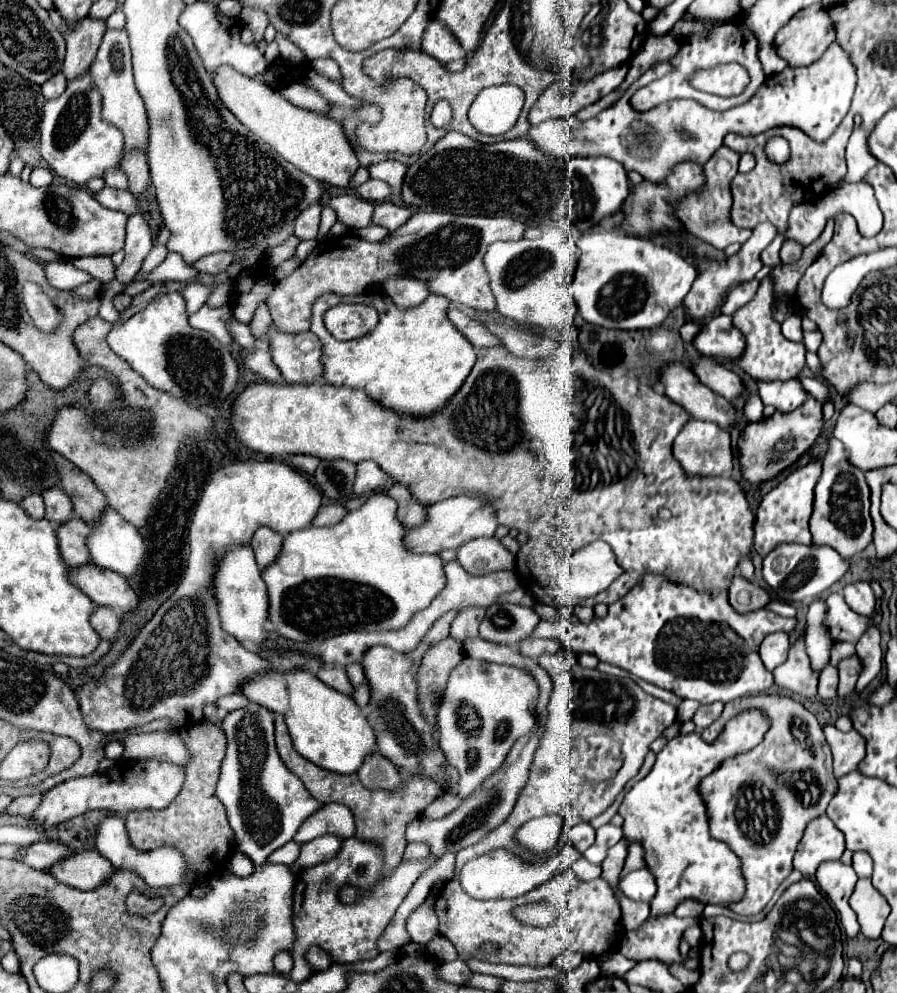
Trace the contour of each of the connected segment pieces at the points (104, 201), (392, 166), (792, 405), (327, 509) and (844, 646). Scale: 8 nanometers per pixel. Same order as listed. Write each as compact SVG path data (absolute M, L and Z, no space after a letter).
M105 186L101 192L95 192L93 196L101 206L105 206L109 210L125 212L127 216L137 212L137 202L135 202L135 198L131 196L129 190L115 190L115 188Z
M385 160L385 162L369 166L371 178L387 182L391 186L391 190L395 190L395 192L401 188L405 172L407 172L407 166L403 162L397 162L397 160Z
M757 380L757 388L765 406L775 406L783 412L795 410L809 398L797 380Z
M329 502L329 504L325 504L325 506L319 508L319 512L317 512L317 516L313 518L311 526L329 526L329 524L337 524L337 522L345 516L345 512L347 512L347 510L345 510L341 504Z
M835 642L835 646L831 648L831 664L837 666L837 662L845 656L851 656L855 652L855 644L849 642Z

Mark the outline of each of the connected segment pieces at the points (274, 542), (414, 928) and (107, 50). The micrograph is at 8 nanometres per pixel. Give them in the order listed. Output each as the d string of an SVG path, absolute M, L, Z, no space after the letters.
M259 528L251 540L251 548L255 552L257 564L259 568L267 568L277 554L281 552L281 544L283 544L283 536L271 528Z
M431 892L427 896L425 904L419 906L415 910L415 914L409 916L409 922L407 922L407 930L409 930L411 940L417 942L417 944L423 944L423 946L439 934L439 930L437 930L437 916L435 916L435 910L433 910L433 902L435 902L435 894Z
M107 30L101 46L97 50L97 56L89 68L91 80L97 86L99 94L101 94L101 116L103 120L107 120L109 124L113 124L115 128L119 128L123 132L125 138L125 146L123 146L123 154L139 148L139 150L147 150L147 140L149 140L149 116L145 110L145 104L135 88L133 82L133 70L131 70L131 50L129 50L129 40L127 40L127 32L125 30Z

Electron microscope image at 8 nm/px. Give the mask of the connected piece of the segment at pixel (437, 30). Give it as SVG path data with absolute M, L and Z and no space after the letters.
M437 18L429 20L429 24L423 32L421 50L431 54L433 58L437 58L443 64L447 64L455 58L465 58L467 56L463 52L463 46L459 44L459 40L455 40L455 36L451 36L451 32L447 32L445 24L439 24Z

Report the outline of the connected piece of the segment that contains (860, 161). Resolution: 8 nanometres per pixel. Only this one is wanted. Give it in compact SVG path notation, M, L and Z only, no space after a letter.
M859 114L855 116L853 134L849 138L849 144L847 144L847 162L849 162L849 170L843 176L843 180L839 180L837 186L861 180L865 176L865 172L877 164L877 160L867 150L867 132L861 128L861 116Z

